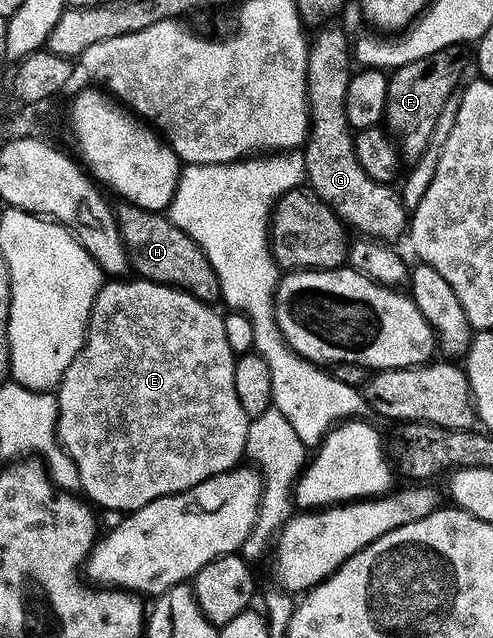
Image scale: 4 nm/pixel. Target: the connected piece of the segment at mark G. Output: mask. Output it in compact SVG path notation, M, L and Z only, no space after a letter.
M333 18L321 25L311 37L308 48L309 60L306 67L306 99L310 114L310 128L307 132L306 142L302 147L303 158L306 166L305 183L309 191L314 192L323 200L329 208L334 209L342 223L354 228L363 237L383 242L398 242L403 239L408 228L408 209L402 201L402 193L393 183L381 184L368 174L364 174L364 166L360 166L356 158L354 148L353 129L344 114L344 98L347 96L347 86L350 81L352 70L352 46L350 38L347 38L340 20Z

